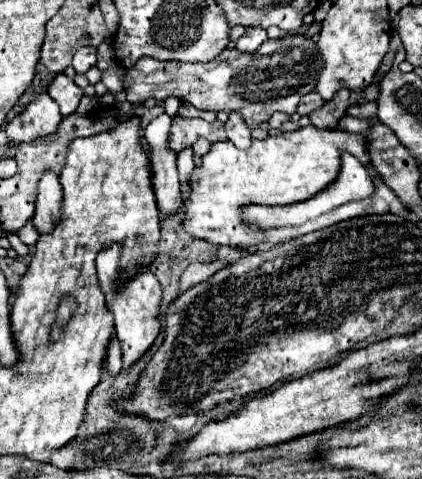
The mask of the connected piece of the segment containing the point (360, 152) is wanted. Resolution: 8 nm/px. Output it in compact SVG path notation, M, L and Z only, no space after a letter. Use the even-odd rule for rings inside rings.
M312 125L284 133L280 137L268 137L264 141L254 139L252 147L242 151L234 147L230 141L214 143L208 155L202 157L202 167L196 167L192 173L192 195L184 203L182 213L186 215L186 229L196 235L198 239L206 239L214 245L230 245L230 247L256 247L260 243L282 243L288 239L296 239L304 233L318 231L330 227L334 223L362 217L362 215L380 215L380 213L394 213L406 215L406 205L394 195L394 191L384 183L380 173L374 169L368 153L368 137L354 135L336 129L316 129ZM348 151L360 163L364 163L372 175L376 191L368 199L346 203L332 211L330 217L308 221L300 227L292 229L276 229L276 231L252 231L250 227L242 227L242 207L244 205L292 205L304 199L310 199L332 185L340 173L342 153Z

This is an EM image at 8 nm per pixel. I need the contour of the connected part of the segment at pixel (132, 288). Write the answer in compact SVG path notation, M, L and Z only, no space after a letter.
M116 243L104 251L98 253L96 257L96 269L98 269L98 279L102 285L102 291L106 293L108 299L108 307L114 315L114 323L116 323L116 337L122 345L122 371L128 371L156 341L162 325L160 325L160 303L162 303L162 289L158 279L150 273L150 271L140 271L134 279L130 281L122 281L120 271L118 271L118 263L120 263L120 255L122 255L122 247Z

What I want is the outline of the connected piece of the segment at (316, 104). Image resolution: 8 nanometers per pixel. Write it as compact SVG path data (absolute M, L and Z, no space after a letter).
M316 91L308 93L308 95L304 95L304 99L298 105L298 115L310 115L312 111L320 109L322 105L324 105L324 99Z

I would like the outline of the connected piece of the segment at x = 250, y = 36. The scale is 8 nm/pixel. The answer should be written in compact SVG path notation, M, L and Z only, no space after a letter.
M248 27L246 33L236 41L236 49L246 51L246 53L254 53L266 39L268 37L262 27Z

